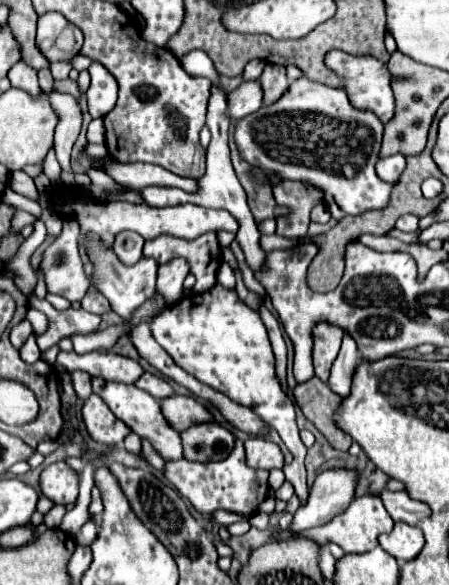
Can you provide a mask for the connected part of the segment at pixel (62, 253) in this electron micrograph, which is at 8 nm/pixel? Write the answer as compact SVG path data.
M65 217L61 235L45 251L41 261L47 291L57 293L69 299L71 303L79 303L91 285L89 277L83 273L77 239L79 239L79 225L75 217Z

